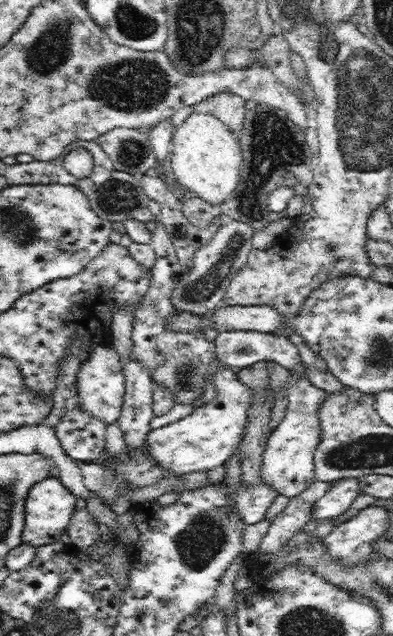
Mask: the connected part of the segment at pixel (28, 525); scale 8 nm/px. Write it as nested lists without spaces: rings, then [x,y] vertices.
[[[49,476],[43,480],[37,480],[27,496],[25,496],[24,528],[21,532],[21,540],[25,544],[43,546],[49,542],[59,539],[60,535],[66,533],[73,508],[75,508],[75,495],[60,481],[60,477]]]

